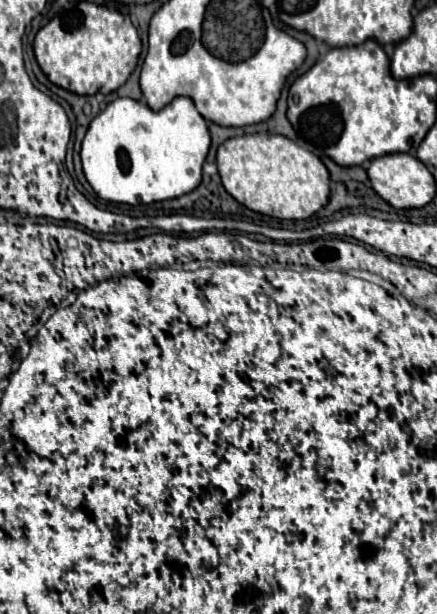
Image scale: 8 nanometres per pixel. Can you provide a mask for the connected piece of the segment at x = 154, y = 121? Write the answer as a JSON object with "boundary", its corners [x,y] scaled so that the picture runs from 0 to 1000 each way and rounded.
{"boundary":[[[277,158],[254,164],[245,178],[208,197],[185,236],[185,265],[204,301],[231,324],[259,331],[323,334],[414,321],[442,311],[460,295],[460,269],[474,256],[478,236],[483,223],[474,197],[455,187],[432,158],[400,158],[368,181],[346,181],[336,171],[309,161]]]}

